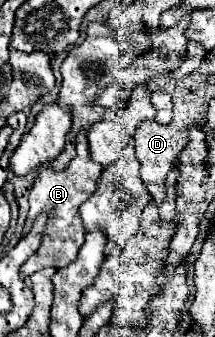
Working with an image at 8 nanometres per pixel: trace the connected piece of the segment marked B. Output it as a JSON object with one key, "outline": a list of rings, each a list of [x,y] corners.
{"outline":[[[82,128],[78,132],[78,136],[76,136],[76,156],[68,162],[68,166],[64,170],[56,170],[56,168],[52,168],[52,164],[44,164],[44,168],[40,168],[40,172],[38,172],[38,178],[34,180],[34,186],[32,186],[30,196],[28,196],[30,212],[28,212],[28,220],[26,220],[26,226],[24,226],[24,234],[30,232],[32,220],[38,214],[46,212],[50,218],[46,222],[46,232],[42,234],[40,248],[22,266],[24,278],[32,276],[36,270],[42,270],[46,266],[62,268],[62,266],[74,262],[76,256],[78,256],[78,248],[84,242],[84,226],[82,226],[78,208],[96,190],[96,182],[102,174],[100,164],[96,164],[88,156],[88,136],[86,134],[88,134],[86,128]]]}

